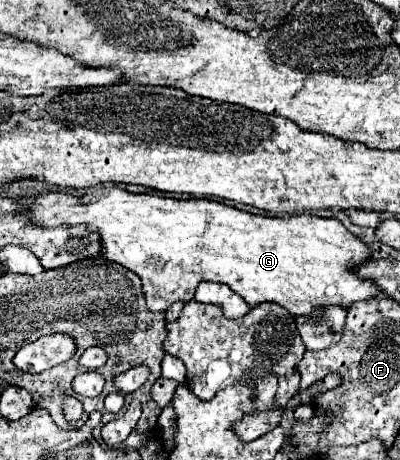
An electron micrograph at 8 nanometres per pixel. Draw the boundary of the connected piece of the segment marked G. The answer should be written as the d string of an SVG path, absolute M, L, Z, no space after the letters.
M100 184L82 196L72 196L68 192L46 192L34 196L22 194L16 202L24 204L24 214L40 228L86 224L92 232L98 232L102 256L140 276L146 304L154 312L166 310L176 300L192 300L194 290L202 280L228 284L248 302L248 306L276 302L294 316L310 316L312 310L324 306L350 308L354 300L384 296L372 280L358 278L358 268L370 260L372 246L346 230L338 218L308 214L272 218L250 214L216 200L174 200L154 194L132 194L114 184Z

